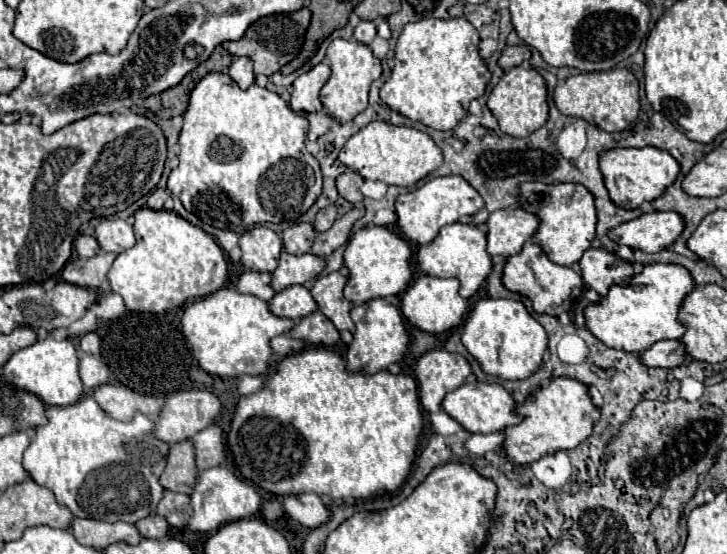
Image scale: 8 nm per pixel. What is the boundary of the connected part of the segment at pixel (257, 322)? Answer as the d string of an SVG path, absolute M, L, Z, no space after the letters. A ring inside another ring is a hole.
M220 288L188 304L182 314L182 332L190 342L192 354L200 368L208 374L228 378L238 378L244 374L266 374L272 354L268 340L290 332L292 326L292 320L274 316L264 300L250 294L238 294L230 288Z

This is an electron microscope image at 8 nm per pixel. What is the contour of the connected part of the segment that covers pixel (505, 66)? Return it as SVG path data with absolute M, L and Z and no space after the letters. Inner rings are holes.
M506 46L498 58L498 66L502 70L510 70L514 66L520 66L530 58L530 50L526 46Z

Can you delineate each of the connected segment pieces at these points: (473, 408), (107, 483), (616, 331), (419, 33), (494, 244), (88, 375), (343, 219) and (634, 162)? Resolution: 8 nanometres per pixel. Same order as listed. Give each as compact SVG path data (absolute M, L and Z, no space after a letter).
M466 382L460 388L448 392L442 400L442 410L452 416L458 424L462 424L464 430L468 432L480 432L480 434L490 434L490 432L500 432L506 426L514 426L520 422L520 416L514 414L514 398L510 392L506 392L500 384L484 384L484 382Z
M90 394L82 396L80 402L66 408L48 406L46 418L48 424L34 428L32 442L22 458L22 466L36 484L54 492L60 506L66 506L78 518L94 518L104 522L136 522L154 512L164 492L158 476L164 470L168 454L168 444L152 436L154 420L144 414L136 414L132 422L114 420L100 410Z
M660 262L648 264L630 278L628 286L614 284L606 296L584 308L586 328L606 346L638 354L658 340L680 338L684 334L684 326L678 324L676 316L684 296L692 288L694 280L686 268Z
M424 18L420 22L412 22L404 26L402 34L398 36L392 74L380 88L380 100L390 110L400 112L402 116L414 122L422 122L424 126L430 126L436 130L454 128L466 116L468 104L480 98L486 90L486 84L490 82L490 72L484 60L478 56L478 42L480 42L480 36L466 18L448 18L448 20Z
M502 208L490 214L486 220L486 238L488 238L488 254L514 256L522 250L522 244L532 238L538 228L538 218L534 214L524 212L522 208Z
M80 354L78 368L80 368L80 380L86 390L92 390L108 382L108 366L90 354Z
M356 204L354 210L346 212L344 216L340 216L330 230L326 232L320 232L316 234L316 242L312 244L312 254L324 258L328 254L332 254L336 248L340 248L344 242L348 242L348 236L350 236L350 230L352 230L352 224L364 214L364 208L362 204Z
M654 146L612 148L600 154L600 172L604 176L604 184L612 202L624 210L634 210L642 202L652 202L654 198L658 198L664 188L676 180L680 164L668 152Z

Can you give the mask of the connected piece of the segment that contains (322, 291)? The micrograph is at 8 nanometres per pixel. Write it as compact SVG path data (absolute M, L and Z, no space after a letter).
M332 272L328 276L318 276L310 288L312 298L318 304L318 310L330 318L336 330L354 330L354 322L350 320L348 312L352 304L344 298L342 288L346 284L346 276L342 272Z

